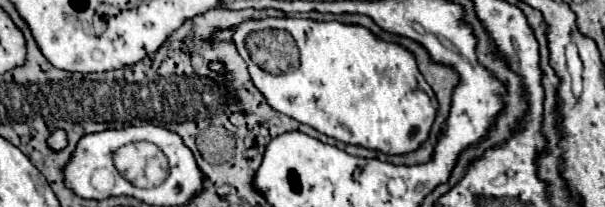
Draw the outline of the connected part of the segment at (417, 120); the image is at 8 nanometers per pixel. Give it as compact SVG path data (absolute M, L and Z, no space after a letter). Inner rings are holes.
M269 17L269 19L261 19L261 20L247 20L247 21L244 21L244 22L242 22L242 23L241 23L241 24L239 24L239 25L238 25L238 26L233 26L233 31L234 31L234 34L233 34L233 35L235 35L235 33L241 33L241 39L239 39L239 43L243 43L243 51L247 51L247 55L243 55L243 57L242 57L242 58L243 58L243 59L244 59L244 60L245 60L245 61L246 61L246 62L247 62L247 66L248 66L248 71L249 71L249 73L251 73L251 79L253 79L253 81L255 81L255 83L257 83L257 87L259 87L259 91L263 91L263 95L267 95L267 101L269 101L269 103L271 103L271 105L273 105L273 107L275 107L275 109L277 109L277 111L279 111L279 113L285 113L285 115L289 115L289 117L297 117L297 119L299 119L299 121L301 121L301 123L305 123L305 125L311 125L311 127L313 127L313 129L317 129L317 131L319 131L319 133L325 133L325 135L329 135L329 137L335 137L335 139L337 139L337 141L341 141L341 143L351 143L351 145L359 145L359 147L365 147L365 149L375 149L375 151L379 151L379 153L385 153L385 155L405 155L405 153L411 153L411 151L417 151L417 149L419 149L419 147L421 147L421 145L423 145L423 143L425 143L425 141L427 141L427 137L429 137L429 133L431 133L431 125L433 125L433 121L435 121L435 117L437 117L437 109L439 109L439 105L437 105L437 99L435 99L435 93L433 93L433 89L431 89L431 87L429 87L429 85L427 85L427 81L425 81L425 79L423 79L423 75L421 75L421 73L419 73L419 69L417 69L417 61L415 61L415 55L413 55L413 53L411 53L411 51L407 51L407 49L403 49L403 47L401 47L401 45L397 45L397 43L389 43L389 41L383 41L383 39L379 39L379 37L375 37L375 35L373 35L373 33L371 33L371 31L369 31L369 29L367 29L367 27L363 27L363 25L347 25L347 23L339 23L339 21L313 21L313 19L297 19L297 17L281 17L281 19L275 19L275 17ZM267 27L273 27L273 29L287 29L287 31L289 31L289 33L291 33L291 35L293 35L293 37L295 37L295 43L297 43L297 47L299 47L299 53L301 53L301 63L299 63L299 67L297 67L297 69L293 69L293 71L289 71L289 73L281 73L281 75L271 75L271 73L269 73L269 71L261 71L261 67L259 67L259 65L257 65L257 63L255 63L255 61L253 61L253 59L251 59L251 57L250 57L250 55L249 55L249 51L247 51L247 48L246 48L246 47L245 47L245 37L247 37L247 35L249 35L249 33L251 33L251 32L253 32L253 31L260 31L260 30L261 30L261 29L267 29ZM367 71L373 71L373 77L363 77L363 75L367 75Z

